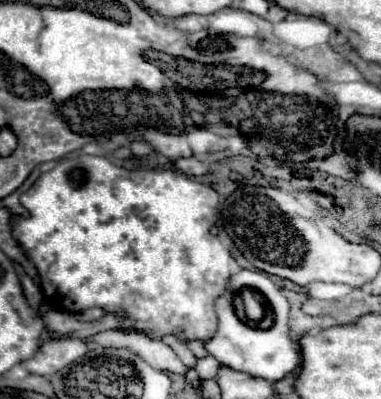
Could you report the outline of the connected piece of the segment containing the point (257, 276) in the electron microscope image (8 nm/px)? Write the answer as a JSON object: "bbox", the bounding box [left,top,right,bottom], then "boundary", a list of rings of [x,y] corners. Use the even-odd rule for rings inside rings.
{"bbox":[205,270,301,382],"boundary":[[[239,270],[237,274],[233,274],[227,294],[217,300],[217,316],[219,316],[217,336],[213,340],[205,342],[205,348],[221,364],[225,364],[225,366],[229,366],[229,368],[233,368],[237,372],[245,372],[249,376],[269,380],[269,382],[283,380],[285,376],[289,376],[295,370],[299,370],[299,366],[301,366],[299,344],[291,340],[289,324],[287,324],[287,320],[289,320],[289,302],[287,302],[287,298],[279,292],[279,288],[271,282],[271,278],[265,272]],[[243,288],[255,288],[271,304],[271,308],[275,312],[275,322],[269,328],[259,328],[259,326],[249,324],[249,322],[239,318],[239,314],[237,314],[237,310],[233,306],[233,298]]]}

